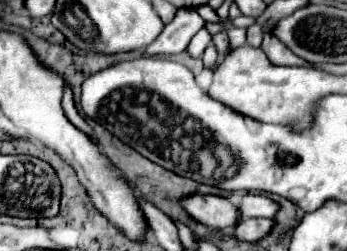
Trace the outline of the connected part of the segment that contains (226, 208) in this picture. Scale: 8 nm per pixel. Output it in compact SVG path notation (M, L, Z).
M192 194L182 200L184 210L208 230L226 230L234 228L240 222L238 206L224 196L202 196Z

